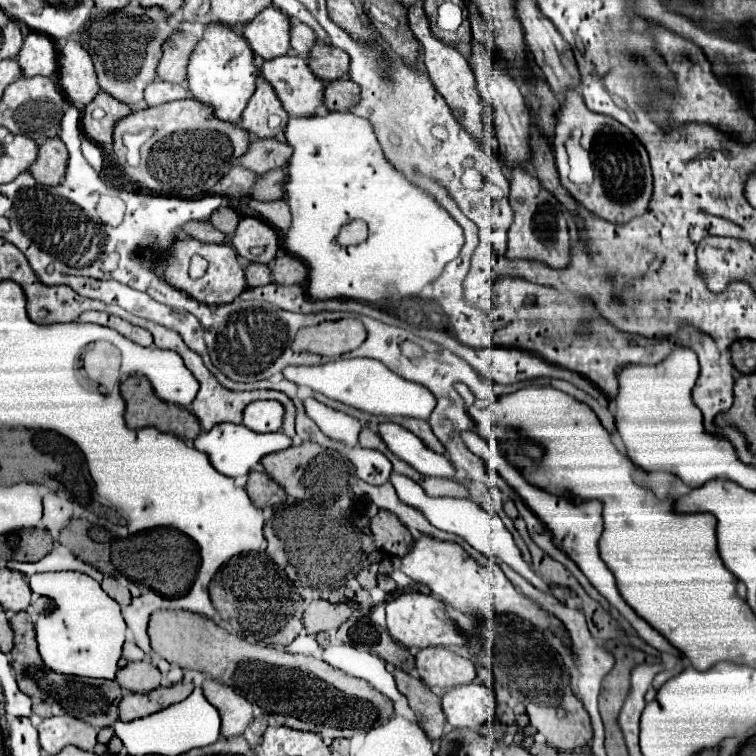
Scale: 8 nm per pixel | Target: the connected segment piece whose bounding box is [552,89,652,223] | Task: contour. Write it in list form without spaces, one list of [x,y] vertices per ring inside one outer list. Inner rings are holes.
[[[570,89],[566,95],[566,101],[562,105],[556,133],[552,139],[556,167],[562,179],[562,185],[570,191],[570,195],[592,215],[612,221],[612,223],[628,223],[630,219],[642,215],[650,203],[652,197],[652,173],[648,163],[648,153],[642,147],[642,143],[626,129],[622,123],[618,123],[612,117],[598,115],[588,111],[582,97]],[[574,129],[582,129],[580,145],[590,153],[592,157],[592,169],[594,169],[594,183],[590,187],[578,187],[568,179],[568,153],[564,149],[564,143],[570,139]],[[612,131],[618,131],[620,135],[612,135]]]

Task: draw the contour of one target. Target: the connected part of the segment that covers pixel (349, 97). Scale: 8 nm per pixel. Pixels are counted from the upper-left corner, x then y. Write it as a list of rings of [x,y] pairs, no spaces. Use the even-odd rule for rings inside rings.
[[[334,79],[324,87],[324,105],[330,111],[348,111],[358,103],[358,85],[348,79]]]

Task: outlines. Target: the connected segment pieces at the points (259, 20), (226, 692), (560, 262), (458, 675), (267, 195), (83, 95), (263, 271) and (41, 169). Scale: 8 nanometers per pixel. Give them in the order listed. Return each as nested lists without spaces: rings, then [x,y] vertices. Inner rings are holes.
[[[266,7],[250,23],[244,25],[242,35],[250,49],[262,59],[286,55],[290,49],[290,19],[276,7]]]
[[[206,679],[202,683],[202,693],[206,701],[210,701],[220,713],[222,719],[220,735],[222,737],[242,735],[248,723],[252,721],[252,705],[244,697],[234,693],[230,687],[216,683],[212,679]]]
[[[512,171],[510,181],[510,205],[514,209],[514,223],[508,231],[508,259],[538,261],[552,269],[566,269],[570,263],[570,235],[564,211],[554,195],[546,191],[538,179],[528,171]]]
[[[426,647],[416,655],[416,671],[428,687],[458,687],[476,677],[476,667],[470,659],[456,655],[446,647]]]
[[[272,169],[264,175],[260,175],[250,191],[254,199],[258,201],[274,201],[284,197],[284,185],[286,185],[286,171],[282,169]]]
[[[70,39],[60,49],[58,63],[60,87],[70,103],[82,111],[82,107],[86,107],[86,103],[90,103],[90,99],[100,91],[90,53],[76,39]]]
[[[250,263],[246,269],[244,269],[244,275],[246,275],[246,283],[248,287],[258,287],[258,285],[266,285],[270,283],[270,269],[268,265],[260,265],[260,263]]]
[[[52,137],[38,147],[38,157],[30,165],[30,175],[40,185],[54,187],[64,177],[66,165],[68,165],[68,151],[58,137]]]

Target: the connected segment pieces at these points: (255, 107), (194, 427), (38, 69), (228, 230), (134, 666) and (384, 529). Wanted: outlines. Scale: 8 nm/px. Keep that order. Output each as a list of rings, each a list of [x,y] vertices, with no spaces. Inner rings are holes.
[[[262,81],[256,87],[248,107],[242,113],[240,127],[254,137],[276,137],[280,129],[268,129],[270,115],[280,115],[284,119],[284,123],[288,119],[288,113],[284,111],[282,103],[278,103],[278,97],[274,95],[274,91],[270,91],[270,85],[266,81]]]
[[[130,377],[120,383],[120,395],[126,401],[126,425],[130,429],[140,427],[156,427],[162,433],[172,433],[180,439],[196,439],[200,435],[200,423],[198,419],[184,407],[166,403],[156,397],[156,393],[150,387],[150,381],[146,377]]]
[[[28,33],[18,53],[18,65],[24,77],[54,75],[58,67],[54,43],[42,33]]]
[[[218,207],[214,211],[214,215],[210,215],[210,223],[224,235],[232,235],[238,227],[238,221],[240,221],[240,217],[232,207]]]
[[[136,661],[120,669],[116,681],[122,689],[128,689],[132,693],[148,693],[160,687],[160,671],[152,663]]]
[[[378,511],[376,517],[370,521],[370,531],[374,533],[376,547],[392,557],[402,559],[414,545],[414,537],[410,531],[388,511]]]

